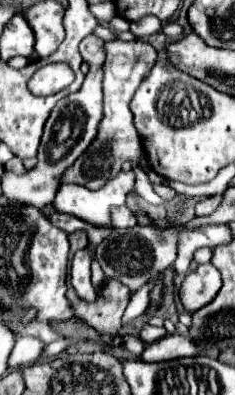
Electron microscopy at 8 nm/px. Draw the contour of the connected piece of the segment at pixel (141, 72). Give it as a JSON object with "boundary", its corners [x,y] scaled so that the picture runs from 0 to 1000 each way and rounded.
{"boundary":[[[477,99],[443,104],[443,129],[451,129],[451,154],[443,154],[443,200],[434,200],[434,225],[443,225],[443,296],[417,322],[417,342],[400,347],[400,362],[357,382],[349,397],[323,403],[306,423],[281,428],[281,443],[264,443],[264,463],[332,463],[374,478],[417,478],[434,473],[460,453],[511,438],[528,408],[596,408],[604,392],[604,362],[587,347],[587,332],[562,311],[562,281],[553,281],[553,251],[604,200],[638,185],[638,170],[664,159],[664,124],[604,99],[570,104],[519,104],[519,99]]]}

